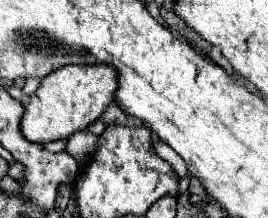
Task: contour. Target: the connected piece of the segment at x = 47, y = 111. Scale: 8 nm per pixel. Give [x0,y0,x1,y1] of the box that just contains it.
[21,64,117,142]

